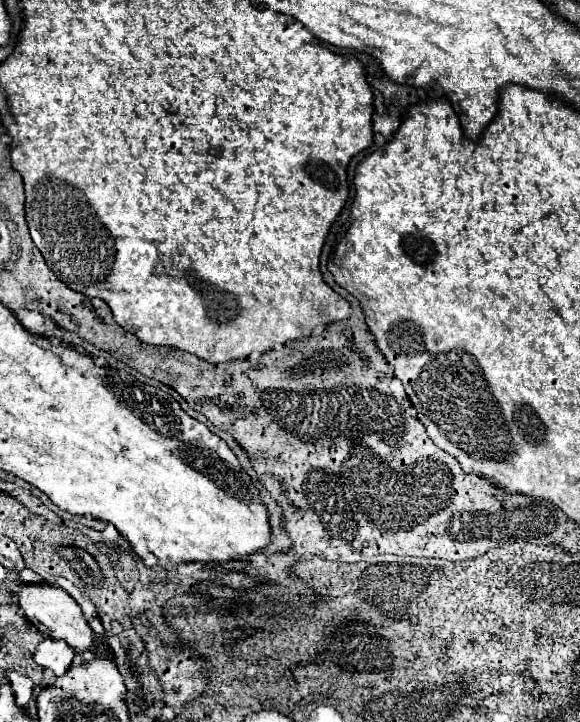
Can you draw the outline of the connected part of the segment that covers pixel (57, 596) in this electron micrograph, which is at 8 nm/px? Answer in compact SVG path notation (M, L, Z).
M38 582L38 584L20 584L14 590L14 596L18 598L18 606L22 608L24 616L46 636L50 638L58 638L58 640L66 640L72 648L76 648L78 652L86 652L92 646L92 638L94 632L88 624L88 620L84 618L80 606L76 604L76 600L62 588L46 584L46 582Z

